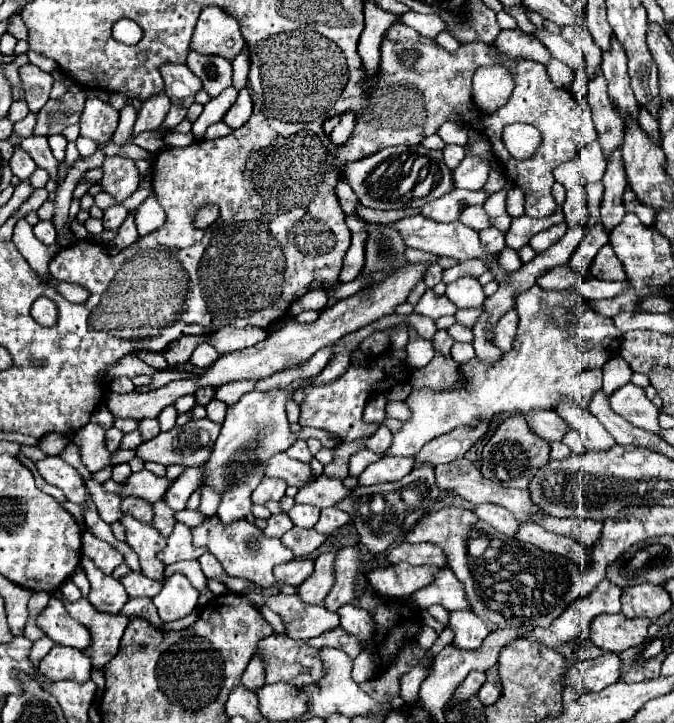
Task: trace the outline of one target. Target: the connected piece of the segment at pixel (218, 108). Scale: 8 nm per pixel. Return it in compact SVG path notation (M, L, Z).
M234 86L226 88L218 98L212 98L206 106L204 106L204 112L198 116L198 120L192 124L192 134L196 136L196 140L200 140L206 132L206 128L210 124L216 124L224 118L224 114L230 110L230 106L236 102L236 96L238 96L238 90Z

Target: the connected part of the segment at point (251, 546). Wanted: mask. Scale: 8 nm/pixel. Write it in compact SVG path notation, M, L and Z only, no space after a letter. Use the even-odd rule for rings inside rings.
M212 516L202 526L192 528L192 537L194 546L204 546L209 552L212 552L229 576L246 578L260 588L272 588L274 586L282 594L294 594L296 592L296 588L286 586L272 576L272 568L276 564L292 560L294 554L286 546L282 546L282 542L278 538L262 536L262 530L258 526L248 524L246 520L240 520L238 524L230 524L230 528L222 528L222 524L218 524L218 516ZM252 538L256 542L252 542Z

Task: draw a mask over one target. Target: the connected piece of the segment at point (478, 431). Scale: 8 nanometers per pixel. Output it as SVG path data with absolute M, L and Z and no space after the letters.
M488 422L478 424L478 428L456 428L454 432L442 434L434 440L430 440L416 456L414 456L414 468L420 468L424 464L436 466L444 462L452 462L456 458L462 458L468 448L486 434Z

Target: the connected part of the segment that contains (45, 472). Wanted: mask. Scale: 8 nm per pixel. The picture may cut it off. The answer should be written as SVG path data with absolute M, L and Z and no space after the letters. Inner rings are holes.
M46 456L44 460L36 462L36 468L38 468L40 476L48 484L58 486L70 502L82 504L90 498L90 492L84 484L82 476L78 476L78 470L70 464L66 464L60 456Z

